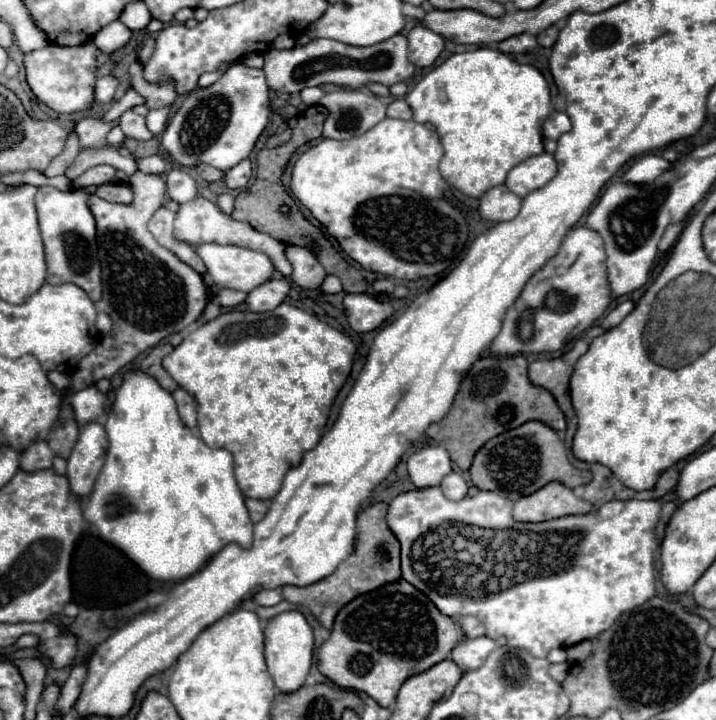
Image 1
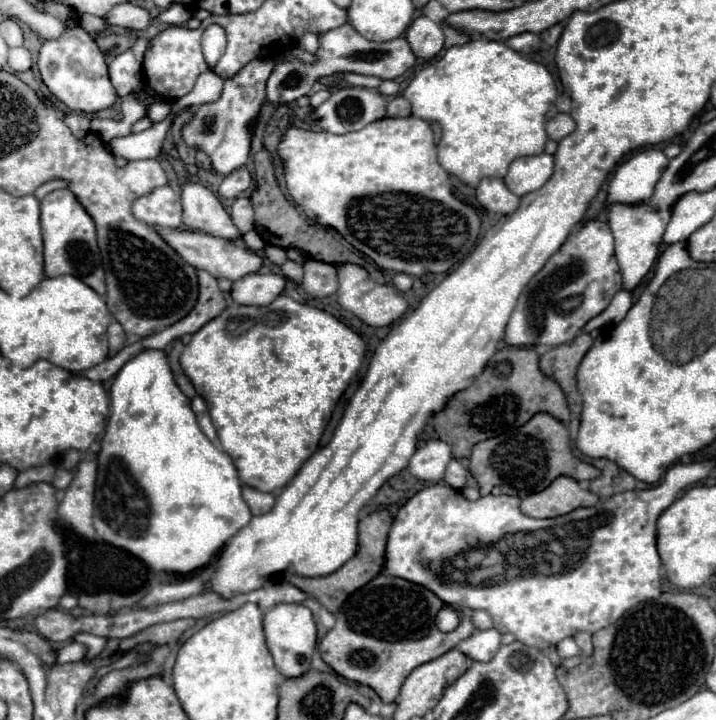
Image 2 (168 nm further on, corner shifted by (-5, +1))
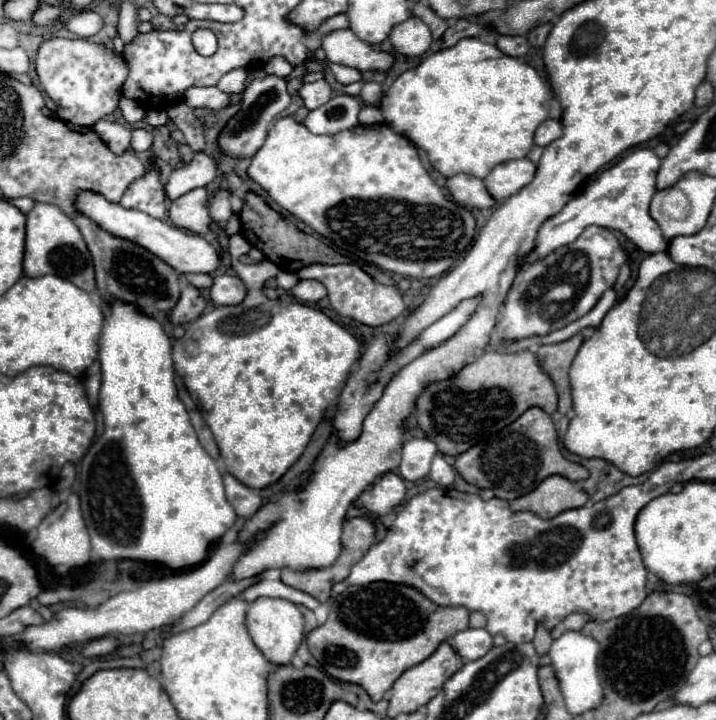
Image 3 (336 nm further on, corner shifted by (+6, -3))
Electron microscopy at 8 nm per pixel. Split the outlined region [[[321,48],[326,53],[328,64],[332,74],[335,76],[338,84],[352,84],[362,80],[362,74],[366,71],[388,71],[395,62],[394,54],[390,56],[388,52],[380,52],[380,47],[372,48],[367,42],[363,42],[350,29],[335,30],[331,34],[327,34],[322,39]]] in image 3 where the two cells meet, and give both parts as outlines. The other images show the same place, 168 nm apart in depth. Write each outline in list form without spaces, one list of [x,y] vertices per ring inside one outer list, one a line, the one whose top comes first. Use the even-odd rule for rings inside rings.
[[[350,29],[335,30],[322,39],[321,48],[326,53],[328,64],[343,64],[366,71],[388,71],[395,62],[394,54],[380,52],[380,47],[372,48]]]
[[[333,64],[330,66],[332,74],[335,76],[338,84],[352,84],[352,82],[358,82],[362,80],[363,72],[357,68],[351,66],[344,66],[343,64]]]

